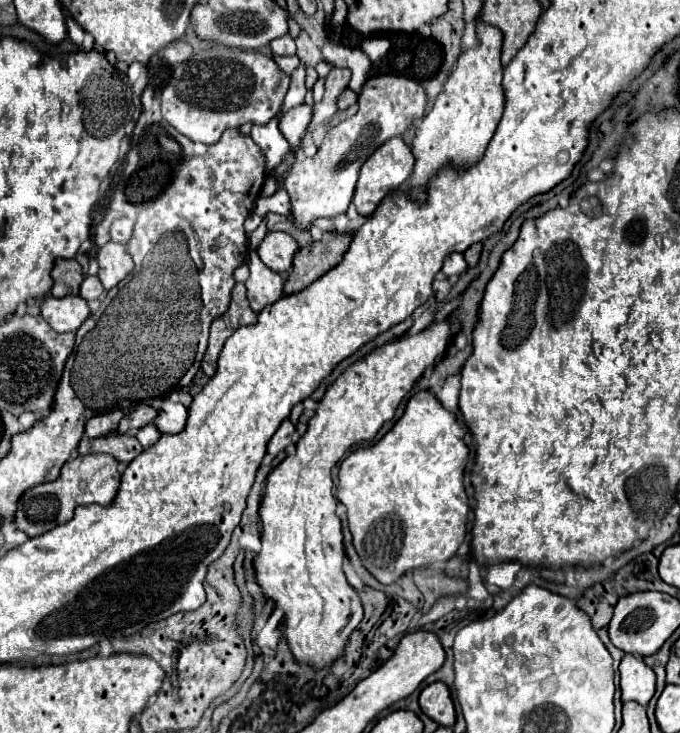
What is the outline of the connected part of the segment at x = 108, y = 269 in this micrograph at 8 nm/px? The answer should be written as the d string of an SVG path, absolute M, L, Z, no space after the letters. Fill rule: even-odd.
M108 242L106 246L102 246L96 258L100 264L98 278L106 290L114 288L134 268L134 260L130 258L128 248L122 244L116 244L116 242Z

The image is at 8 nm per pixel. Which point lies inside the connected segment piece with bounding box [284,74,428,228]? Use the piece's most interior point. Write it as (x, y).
(322, 186)

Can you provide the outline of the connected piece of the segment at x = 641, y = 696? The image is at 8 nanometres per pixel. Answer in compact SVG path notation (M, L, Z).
M626 654L620 662L620 692L622 702L638 702L646 706L654 696L656 676L652 668L648 668L642 658Z

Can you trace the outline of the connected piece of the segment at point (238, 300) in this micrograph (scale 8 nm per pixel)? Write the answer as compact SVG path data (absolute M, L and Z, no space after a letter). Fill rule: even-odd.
M238 282L232 290L232 302L230 302L228 312L218 316L218 320L214 320L214 324L210 328L208 350L206 350L204 360L202 360L202 372L206 376L214 376L216 360L218 360L218 354L220 354L226 338L232 336L232 332L238 330L240 326L248 326L254 322L256 322L256 312L248 304L246 286L242 282Z

